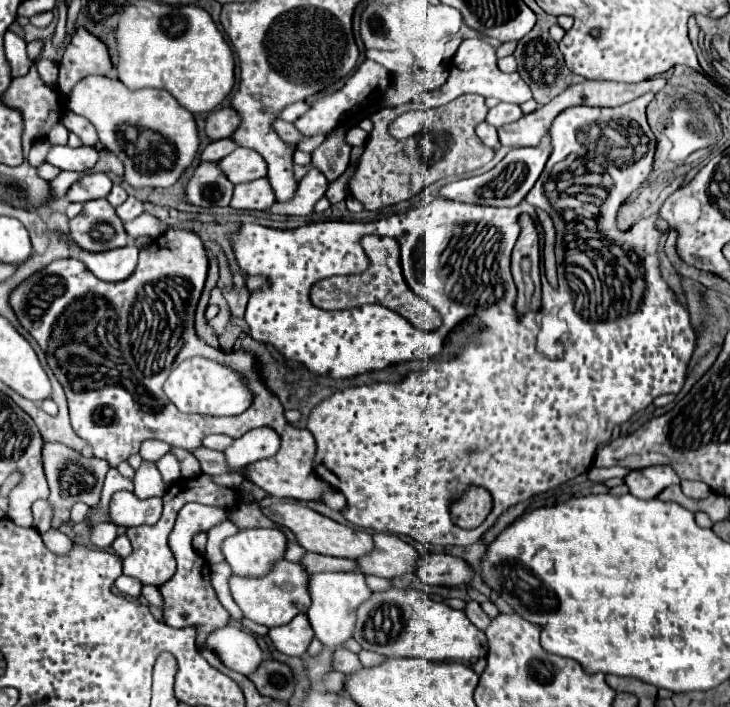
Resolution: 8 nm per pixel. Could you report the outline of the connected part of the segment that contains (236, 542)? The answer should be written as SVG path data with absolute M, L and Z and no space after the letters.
M242 530L222 542L222 554L238 576L266 576L276 562L284 560L288 538L276 530Z

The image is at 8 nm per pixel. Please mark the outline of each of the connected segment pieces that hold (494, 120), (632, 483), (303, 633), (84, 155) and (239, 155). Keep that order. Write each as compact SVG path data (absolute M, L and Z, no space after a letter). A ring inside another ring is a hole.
M498 104L494 108L490 108L488 116L486 116L486 122L494 128L500 128L504 124L510 124L510 122L516 122L518 118L522 118L524 112L518 104Z
M648 466L628 472L624 482L630 488L632 496L648 500L648 498L656 498L656 494L662 492L666 486L678 484L680 478L674 474L670 466Z
M298 614L290 624L280 626L280 628L272 628L268 632L268 636L272 638L274 646L288 654L288 656L302 656L310 642L314 640L314 630L306 618L306 614Z
M52 146L52 150L46 156L46 162L58 166L60 170L90 170L98 160L98 150L92 146Z
M236 148L232 154L228 154L226 158L220 160L222 172L226 172L226 176L230 178L232 184L242 184L242 182L252 182L256 178L266 176L268 168L264 158L250 148Z

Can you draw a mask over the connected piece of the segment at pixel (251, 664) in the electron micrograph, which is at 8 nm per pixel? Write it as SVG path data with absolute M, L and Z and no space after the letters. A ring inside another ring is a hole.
M224 626L222 630L210 634L208 646L230 670L244 676L254 674L264 660L256 638L238 626Z

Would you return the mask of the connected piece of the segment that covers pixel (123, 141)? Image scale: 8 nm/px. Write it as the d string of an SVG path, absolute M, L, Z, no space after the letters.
M86 76L70 92L66 108L94 124L100 142L122 160L124 180L132 188L172 186L198 154L200 136L194 114L178 106L166 90L132 92L118 78Z

